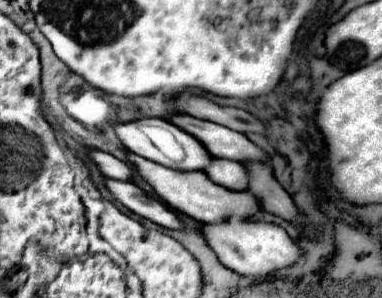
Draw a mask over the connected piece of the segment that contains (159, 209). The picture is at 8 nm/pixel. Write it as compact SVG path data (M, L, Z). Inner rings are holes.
M105 178L105 186L107 190L127 208L131 210L133 214L141 216L141 218L147 218L159 226L165 226L165 228L183 228L181 220L177 218L175 212L171 212L163 202L147 196L139 186L135 186L133 182L123 182L123 180L111 180L111 178Z

